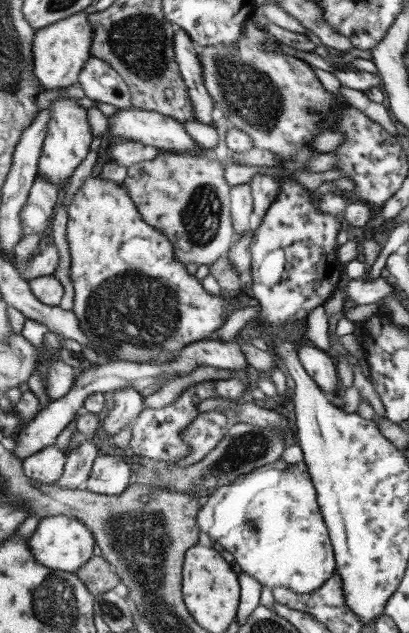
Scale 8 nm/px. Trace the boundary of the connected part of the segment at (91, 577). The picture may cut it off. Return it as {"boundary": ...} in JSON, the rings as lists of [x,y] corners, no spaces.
{"boundary":[[[94,556],[76,575],[84,583],[84,586],[97,596],[108,593],[121,582],[121,577],[116,572],[112,573],[110,568],[112,567],[103,556]]]}

